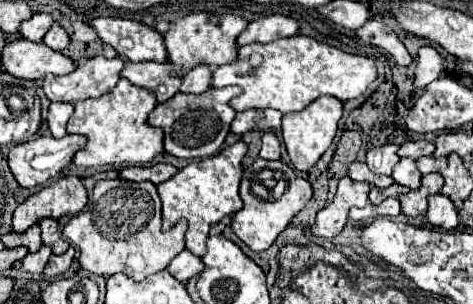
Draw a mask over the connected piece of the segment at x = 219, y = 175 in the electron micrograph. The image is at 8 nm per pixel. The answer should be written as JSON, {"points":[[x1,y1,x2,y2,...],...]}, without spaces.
{"points":[[237,141,235,145,223,149,221,153,191,161,187,167,179,169,169,181,161,183,157,187,157,193,163,201,163,225,161,229,167,231,171,225,175,225,177,219,187,219,187,233,185,233,185,249,191,251,197,257,202,258,206,253,207,235,211,225,219,223,225,215,237,213,237,209,243,207,243,201,239,199,239,181,243,175,241,161,247,153,247,145,243,141]]}

